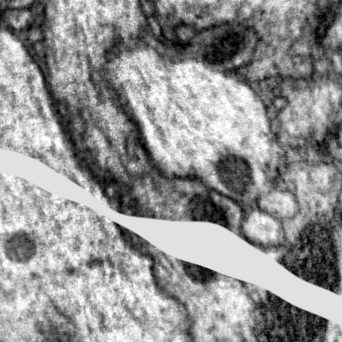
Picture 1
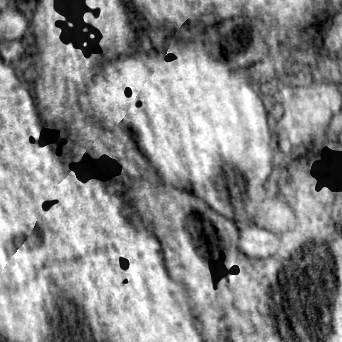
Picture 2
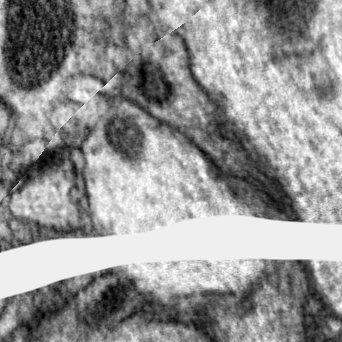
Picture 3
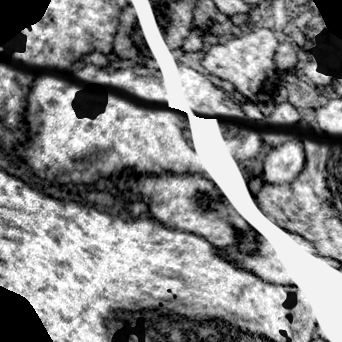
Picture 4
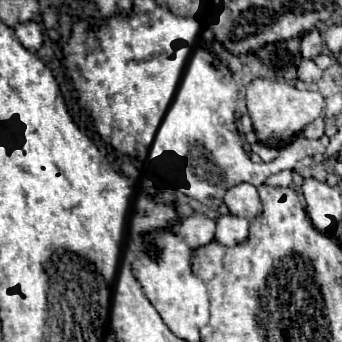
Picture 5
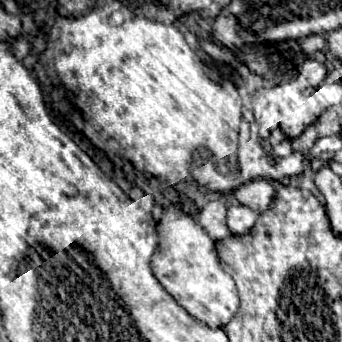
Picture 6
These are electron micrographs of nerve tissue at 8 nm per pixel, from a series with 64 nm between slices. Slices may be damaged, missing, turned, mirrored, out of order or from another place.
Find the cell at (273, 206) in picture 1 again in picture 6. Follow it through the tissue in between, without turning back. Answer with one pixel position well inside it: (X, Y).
(256, 195)

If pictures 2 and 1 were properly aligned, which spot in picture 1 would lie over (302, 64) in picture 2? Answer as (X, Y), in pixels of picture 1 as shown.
(304, 56)

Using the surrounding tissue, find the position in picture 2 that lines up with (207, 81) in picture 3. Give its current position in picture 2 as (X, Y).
(143, 234)

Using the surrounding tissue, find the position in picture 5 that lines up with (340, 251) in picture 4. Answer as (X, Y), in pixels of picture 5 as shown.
(222, 341)

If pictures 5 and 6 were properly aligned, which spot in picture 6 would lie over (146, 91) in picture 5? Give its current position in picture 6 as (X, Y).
(121, 93)

